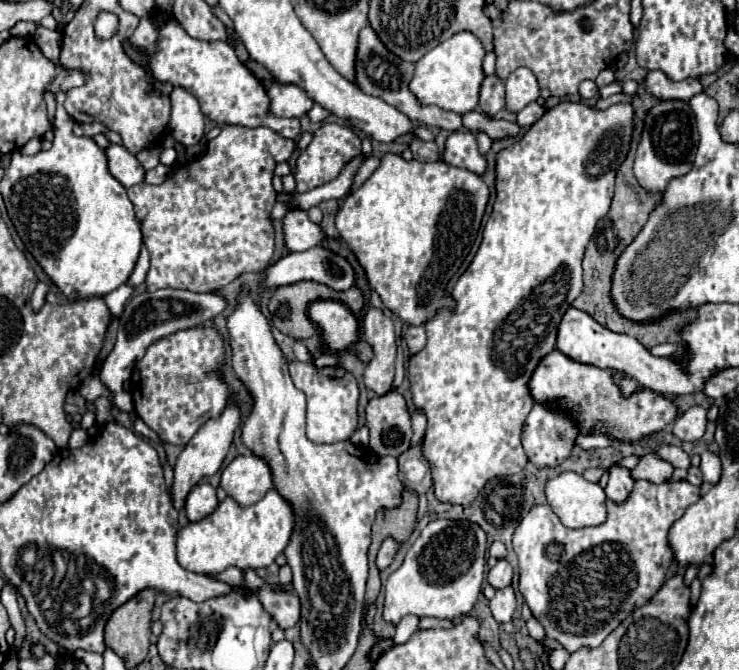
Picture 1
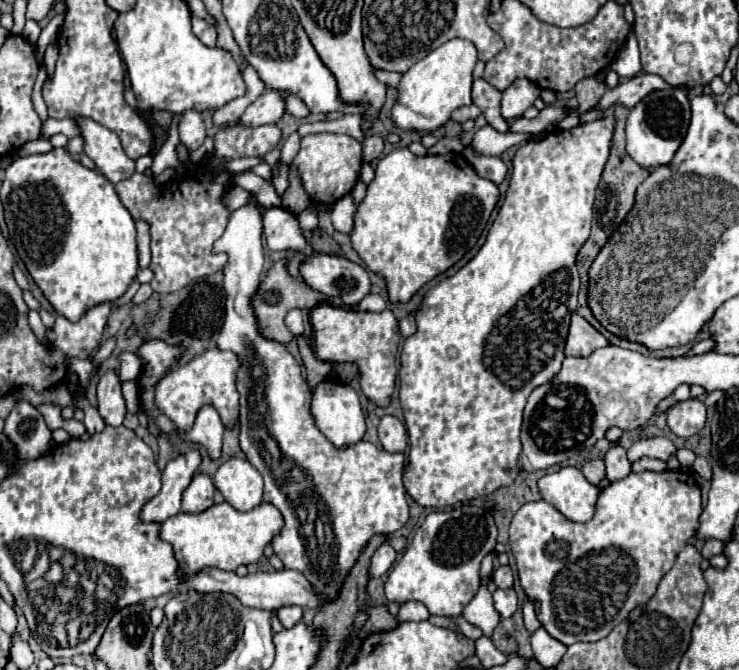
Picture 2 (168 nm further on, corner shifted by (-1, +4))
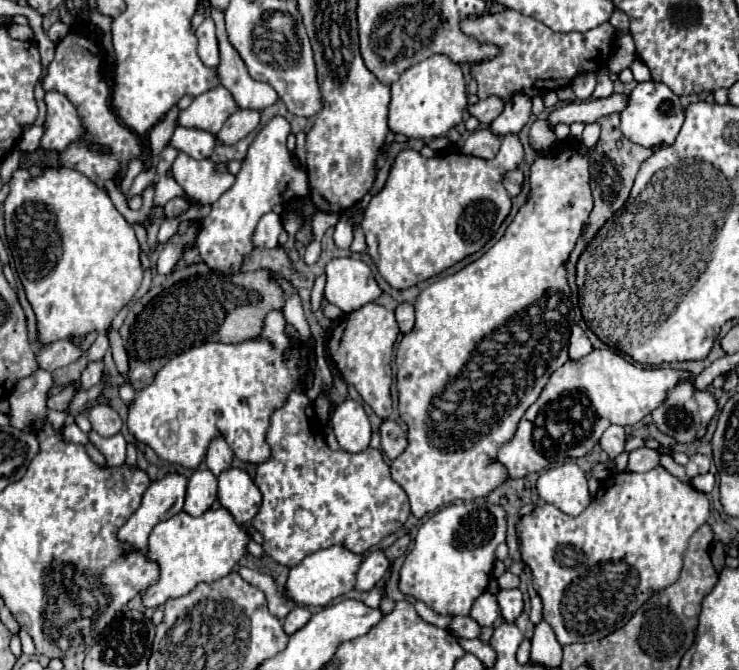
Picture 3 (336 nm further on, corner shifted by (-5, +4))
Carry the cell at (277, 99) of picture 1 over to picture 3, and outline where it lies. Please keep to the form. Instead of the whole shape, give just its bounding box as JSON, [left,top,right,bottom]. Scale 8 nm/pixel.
[216,110,260,146]

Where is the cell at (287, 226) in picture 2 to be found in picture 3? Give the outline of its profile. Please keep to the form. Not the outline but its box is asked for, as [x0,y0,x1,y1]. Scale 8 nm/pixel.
[252,212,284,248]

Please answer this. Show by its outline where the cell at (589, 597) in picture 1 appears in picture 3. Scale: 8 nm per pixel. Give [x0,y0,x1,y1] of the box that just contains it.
[516,466,710,646]

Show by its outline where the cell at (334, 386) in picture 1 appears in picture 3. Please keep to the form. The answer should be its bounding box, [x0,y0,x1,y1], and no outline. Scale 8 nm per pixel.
[330,400,370,454]

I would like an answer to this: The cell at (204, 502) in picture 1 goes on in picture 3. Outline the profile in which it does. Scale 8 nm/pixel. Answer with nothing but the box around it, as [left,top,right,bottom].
[184,468,216,516]

